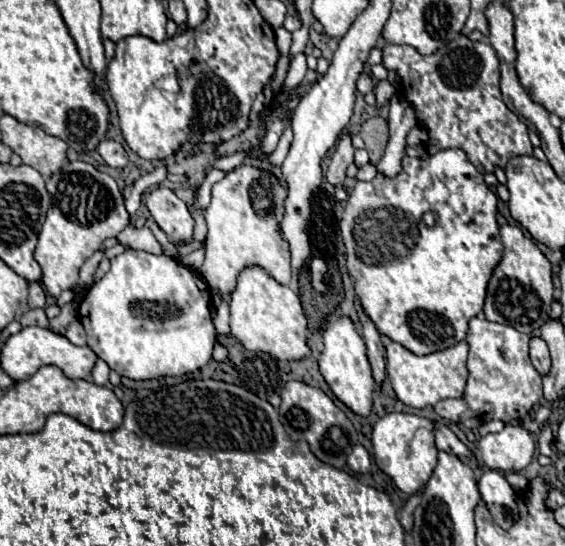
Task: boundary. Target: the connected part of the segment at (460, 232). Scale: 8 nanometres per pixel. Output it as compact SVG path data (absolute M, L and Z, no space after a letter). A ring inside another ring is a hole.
M459 148L441 150L441 152L433 154L429 160L405 156L403 162L401 162L401 172L395 178L387 178L385 174L377 172L377 176L373 180L357 182L355 188L349 192L349 200L347 200L343 218L341 218L341 226L343 226L341 234L343 234L343 242L345 242L347 270L349 270L349 276L353 278L353 282L355 282L355 294L357 294L365 314L377 326L377 330L381 334L385 334L387 338L399 342L401 346L405 346L407 350L411 350L417 356L431 354L431 352L437 352L437 350L445 350L445 348L455 346L461 340L465 340L467 322L483 310L487 282L491 278L491 272L493 272L495 264L499 264L501 254L503 254L503 244L501 244L501 236L499 236L499 224L497 224L495 216L497 216L497 196L485 184L483 174L467 160L467 156L463 156L463 150L459 150ZM435 196L447 196L447 202L437 202Z

